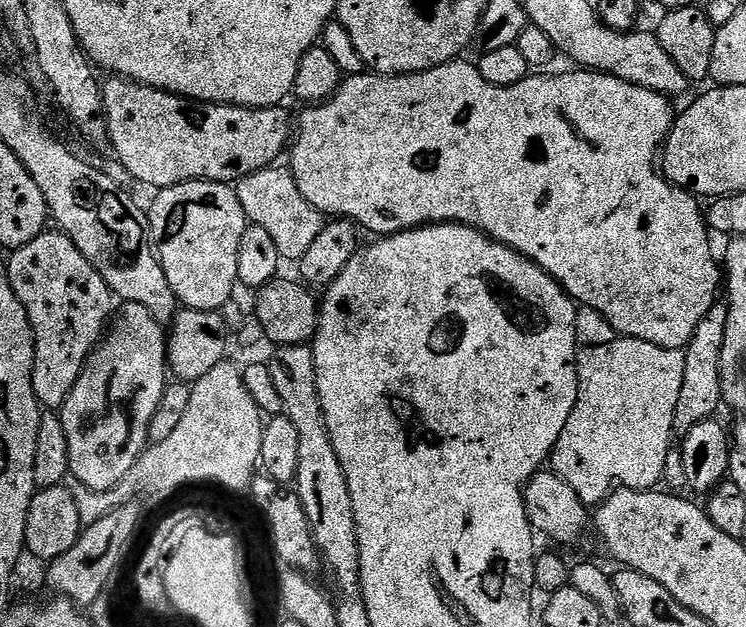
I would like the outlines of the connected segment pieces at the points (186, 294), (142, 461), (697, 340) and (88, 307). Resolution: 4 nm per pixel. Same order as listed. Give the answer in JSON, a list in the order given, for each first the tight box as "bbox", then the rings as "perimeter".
[{"bbox":[147,180,249,312],"perimeter":[[[191,180],[185,184],[175,184],[169,188],[159,189],[152,200],[152,208],[147,209],[148,229],[152,231],[152,243],[156,250],[156,257],[160,260],[162,270],[166,270],[166,282],[174,290],[177,301],[185,308],[202,310],[203,312],[215,312],[220,310],[225,303],[233,299],[232,291],[238,288],[238,245],[242,243],[242,234],[248,229],[249,220],[246,213],[243,212],[242,204],[236,196],[235,187],[219,184],[213,180]]]},{"bbox":[66,360,263,525],"perimeter":[[[230,360],[219,363],[202,378],[193,381],[190,403],[177,429],[169,437],[151,443],[118,486],[95,492],[69,475],[66,487],[70,494],[74,494],[81,525],[98,522],[98,518],[123,507],[141,491],[146,494],[179,491],[190,478],[218,478],[234,488],[242,488],[248,482],[250,472],[258,470],[263,425],[263,413],[250,396],[239,367],[236,368]]]},{"bbox":[674,307,728,434],"perimeter":[[[727,307],[712,308],[698,322],[698,330],[694,330],[692,341],[683,349],[685,354],[685,373],[682,390],[679,391],[678,406],[674,411],[674,428],[683,434],[694,430],[698,422],[711,420],[717,415],[716,411],[724,404],[722,394],[722,346],[726,342],[726,322],[728,321]]]},{"bbox":[6,230,114,410],"perimeter":[[[45,230],[41,236],[34,238],[34,242],[26,242],[26,246],[15,249],[9,256],[12,257],[7,257],[6,260],[8,281],[18,302],[22,302],[26,310],[32,335],[36,337],[32,371],[36,401],[45,409],[59,410],[63,408],[74,382],[78,382],[88,355],[105,335],[106,325],[114,312],[114,294],[106,286],[102,274],[98,274],[98,270],[94,270],[94,266],[86,262],[82,250],[78,250],[71,238],[59,230]]]}]

